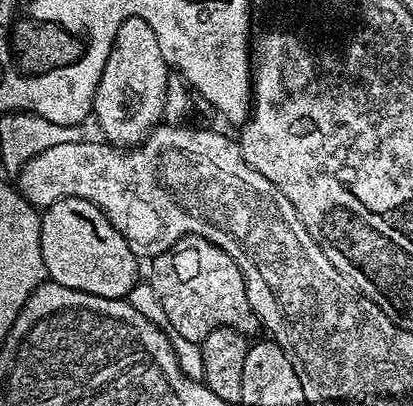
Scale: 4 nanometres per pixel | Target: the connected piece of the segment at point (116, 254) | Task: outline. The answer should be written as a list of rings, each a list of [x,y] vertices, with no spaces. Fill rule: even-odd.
[[[70,196],[50,204],[41,216],[39,245],[47,280],[52,284],[122,300],[130,297],[135,285],[140,283],[140,257],[133,254],[129,242],[125,242],[107,215],[91,200]]]

